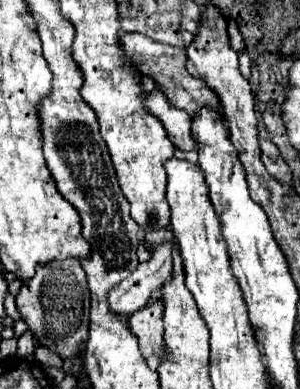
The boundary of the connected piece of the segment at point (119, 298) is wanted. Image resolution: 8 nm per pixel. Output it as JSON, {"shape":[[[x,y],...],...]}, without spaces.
{"shape":[[[173,241],[155,245],[151,257],[139,263],[131,277],[109,291],[107,303],[115,315],[131,315],[137,309],[143,309],[149,297],[173,277],[173,247]]]}

